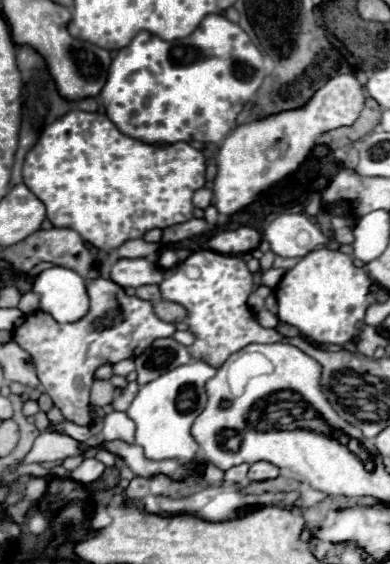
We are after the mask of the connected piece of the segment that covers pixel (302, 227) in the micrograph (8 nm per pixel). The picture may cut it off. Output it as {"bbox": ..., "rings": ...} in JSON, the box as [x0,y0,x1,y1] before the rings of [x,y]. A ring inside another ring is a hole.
{"bbox":[263,211,328,258],"rings":[[[285,211],[271,214],[267,221],[263,238],[270,242],[272,252],[278,256],[302,258],[310,250],[328,244],[328,238],[320,232],[320,228],[302,213]]]}

